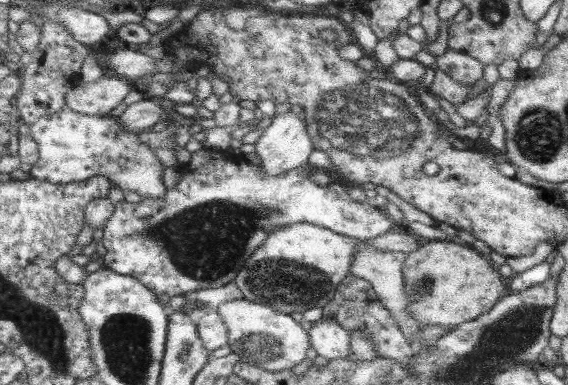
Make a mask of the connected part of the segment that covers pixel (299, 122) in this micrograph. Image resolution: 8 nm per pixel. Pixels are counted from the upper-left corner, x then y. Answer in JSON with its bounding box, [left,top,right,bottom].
[255,108,315,175]

